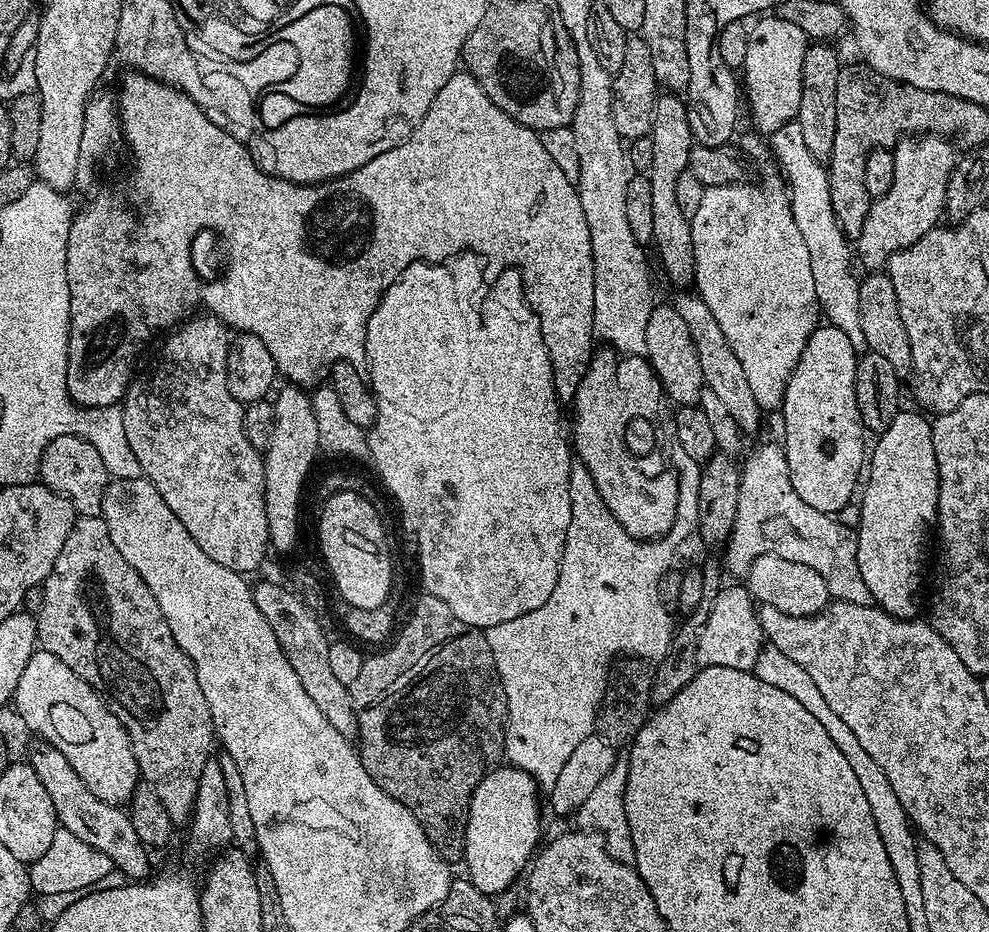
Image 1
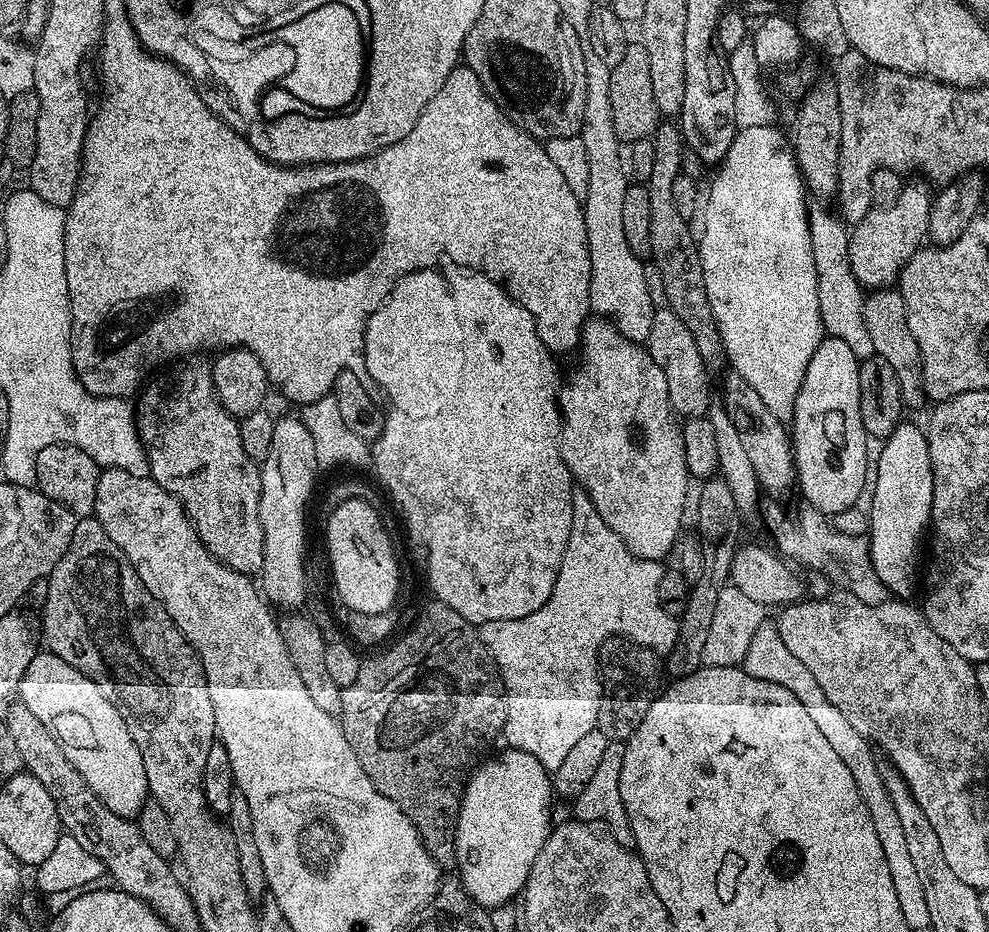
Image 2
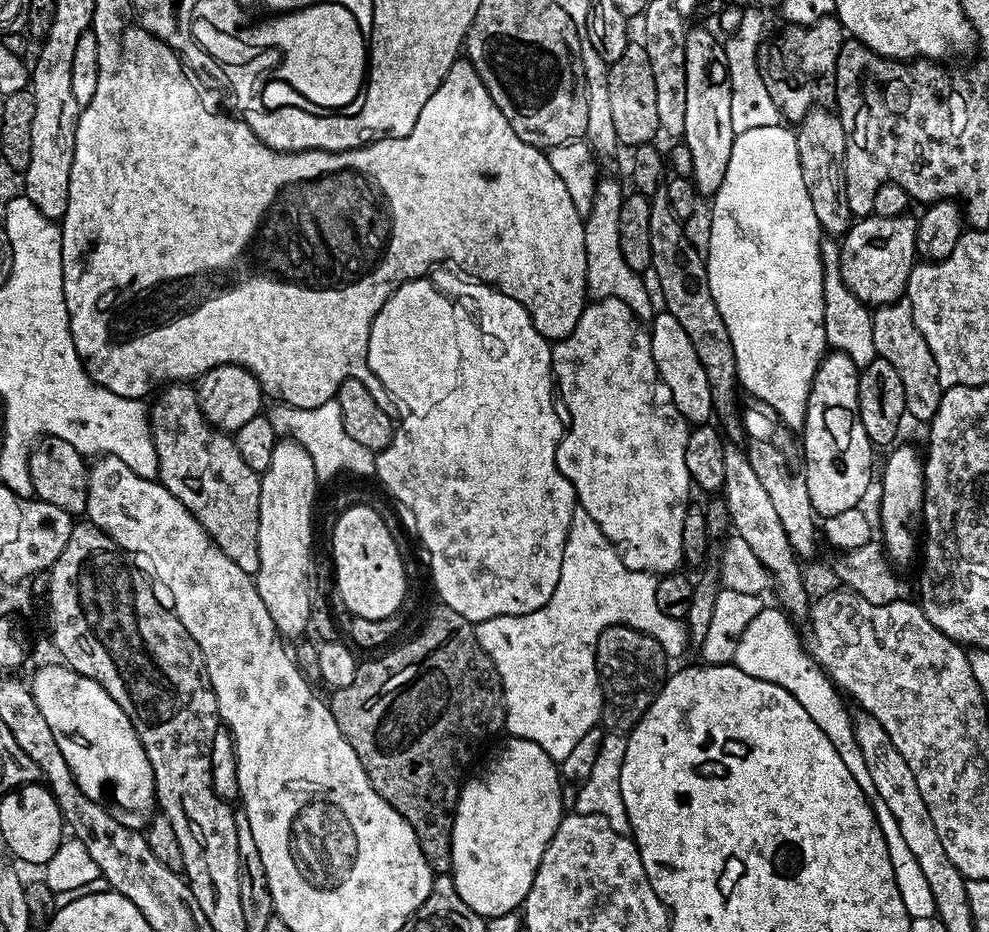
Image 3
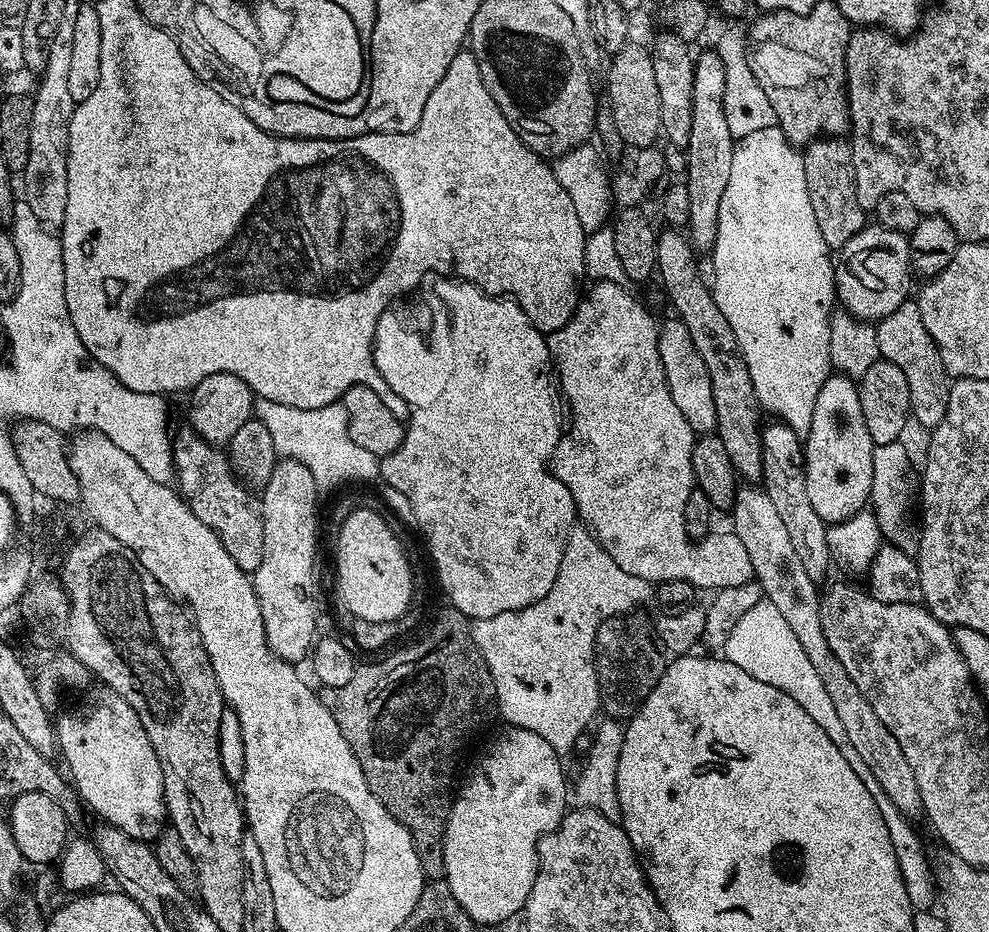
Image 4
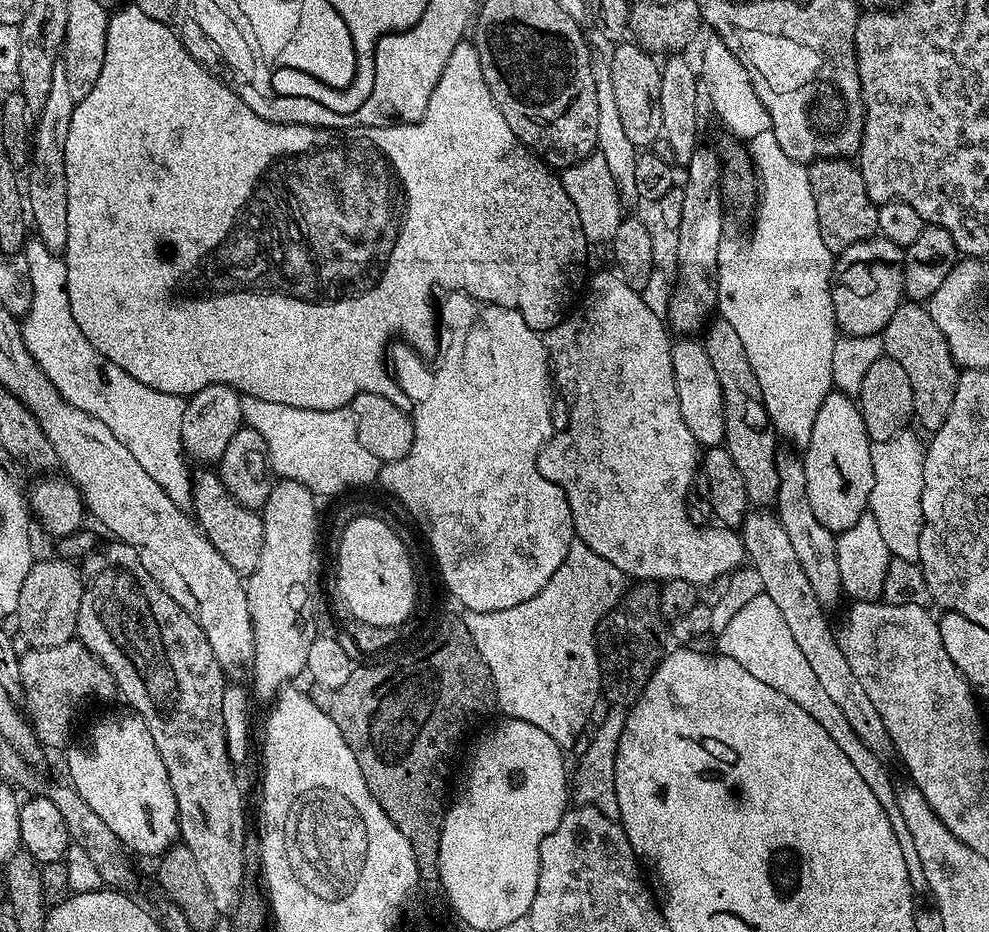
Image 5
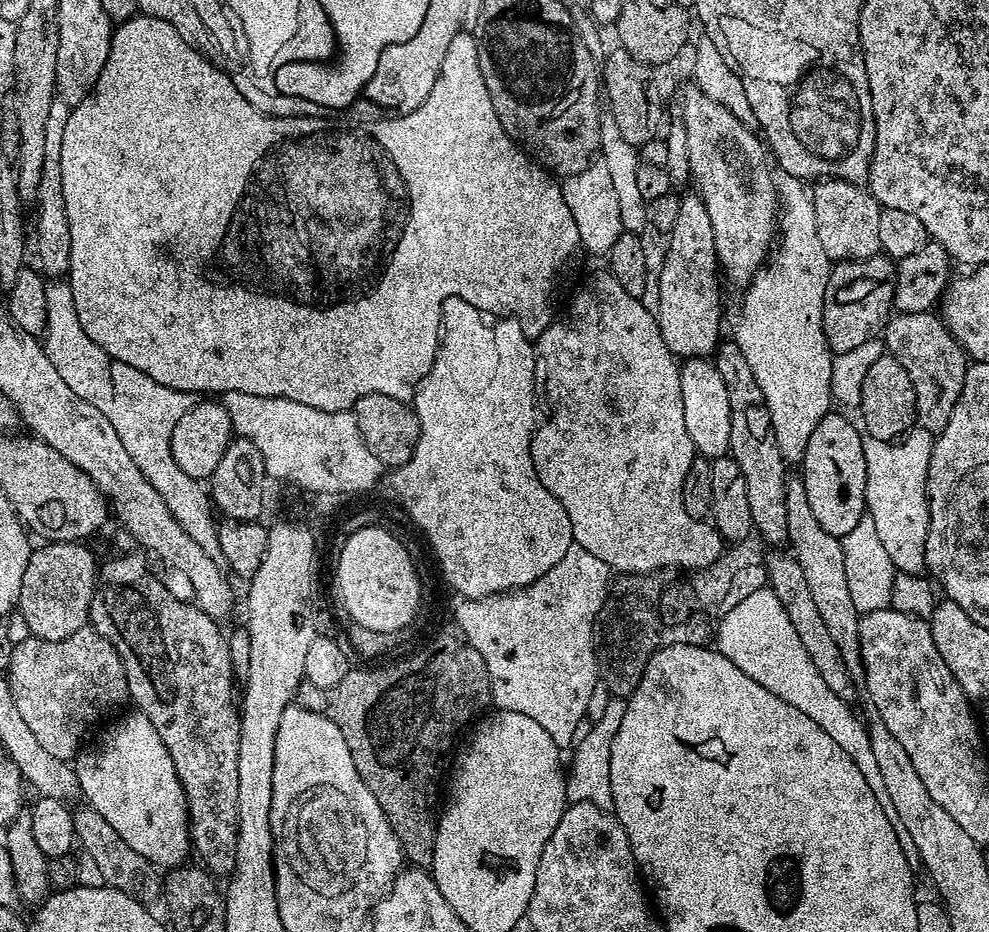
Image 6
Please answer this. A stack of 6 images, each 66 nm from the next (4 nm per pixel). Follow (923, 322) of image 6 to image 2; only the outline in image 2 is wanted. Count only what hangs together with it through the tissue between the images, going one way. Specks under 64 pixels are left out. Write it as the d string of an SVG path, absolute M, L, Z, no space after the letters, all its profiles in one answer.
M875 289L864 299L863 320L869 331L874 354L880 356L894 369L901 388L902 403L907 409L918 409L926 402L924 395L924 375L921 366L921 351L906 322L905 300L897 289Z

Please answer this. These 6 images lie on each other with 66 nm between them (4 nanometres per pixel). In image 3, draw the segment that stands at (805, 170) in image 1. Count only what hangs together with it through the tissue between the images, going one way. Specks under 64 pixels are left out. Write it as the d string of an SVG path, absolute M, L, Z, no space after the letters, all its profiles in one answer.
M824 238L820 241L820 253L822 254L822 270L824 281L822 282L822 302L824 303L824 325L826 326L826 338L828 348L834 352L846 354L850 362L858 369L864 369L877 355L874 348L872 312L869 305L863 304L857 298L850 286L842 278L840 269L840 244L835 239Z

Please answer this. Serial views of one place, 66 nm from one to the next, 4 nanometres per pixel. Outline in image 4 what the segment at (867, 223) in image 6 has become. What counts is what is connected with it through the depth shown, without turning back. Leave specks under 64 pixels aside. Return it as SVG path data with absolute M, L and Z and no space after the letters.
M817 137L802 152L806 190L810 196L818 230L830 250L838 250L868 222L865 209L858 206L856 175L853 172L851 143L843 137Z

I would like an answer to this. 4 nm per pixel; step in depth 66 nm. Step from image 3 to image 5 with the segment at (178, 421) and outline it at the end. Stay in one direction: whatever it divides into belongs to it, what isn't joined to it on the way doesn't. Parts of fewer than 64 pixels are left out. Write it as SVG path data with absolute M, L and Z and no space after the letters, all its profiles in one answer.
M200 470L192 478L192 507L194 519L208 541L230 562L230 566L242 578L247 578L258 570L258 561L262 559L264 541L264 517L259 511L242 506L226 490L219 475L212 470Z

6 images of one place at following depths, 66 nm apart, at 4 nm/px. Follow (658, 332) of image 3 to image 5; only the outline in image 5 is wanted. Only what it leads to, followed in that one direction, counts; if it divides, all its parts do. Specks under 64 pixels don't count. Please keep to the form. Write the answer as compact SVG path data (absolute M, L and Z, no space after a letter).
M684 338L682 342L676 342L671 352L671 365L674 369L675 389L678 393L679 410L681 411L684 423L693 434L697 445L704 448L719 446L723 443L725 432L724 407L722 406L721 388L718 386L718 380L714 375L714 368L710 364L709 358L705 354L701 343L690 341L693 339Z

